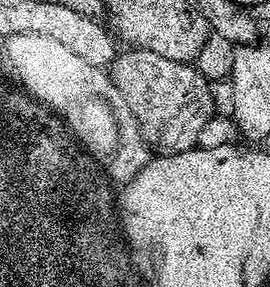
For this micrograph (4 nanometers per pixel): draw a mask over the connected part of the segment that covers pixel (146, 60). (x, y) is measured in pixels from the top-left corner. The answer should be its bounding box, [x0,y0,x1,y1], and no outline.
[110,47,214,155]

